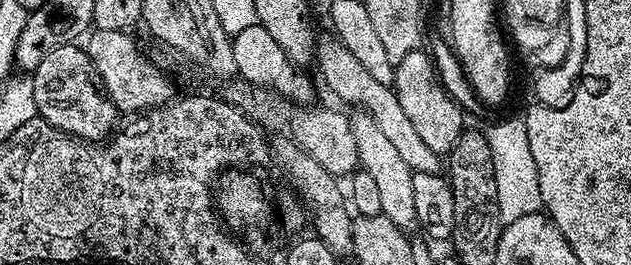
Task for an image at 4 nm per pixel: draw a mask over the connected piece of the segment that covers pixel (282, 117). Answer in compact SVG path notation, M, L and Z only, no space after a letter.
M236 82L232 90L236 93L235 101L253 119L259 120L265 127L268 125L270 129L276 130L272 132L292 138L307 154L314 156L314 160L318 160L318 164L322 164L326 172L348 176L357 169L358 144L354 144L352 123L347 113L344 115L340 110L331 110L328 106L316 106L317 104L293 104L271 89L263 90L262 87L251 86L248 82Z

